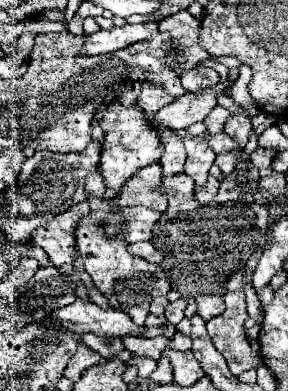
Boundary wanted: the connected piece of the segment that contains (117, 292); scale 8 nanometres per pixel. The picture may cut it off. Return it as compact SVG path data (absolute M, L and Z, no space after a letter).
M98 171L88 175L86 189L90 193L90 199L88 199L90 215L79 222L81 228L77 228L76 233L76 247L84 261L84 269L90 275L96 289L108 299L108 303L114 309L128 313L136 325L144 325L144 319L148 317L148 311L150 311L150 301L158 295L166 295L170 291L170 283L158 265L148 263L140 257L132 257L128 253L128 243L122 237L108 239L106 235L102 235L104 231L98 223L102 219L106 219L110 213L114 213L114 209L118 209L118 205L116 205L116 199L102 197L102 177Z

